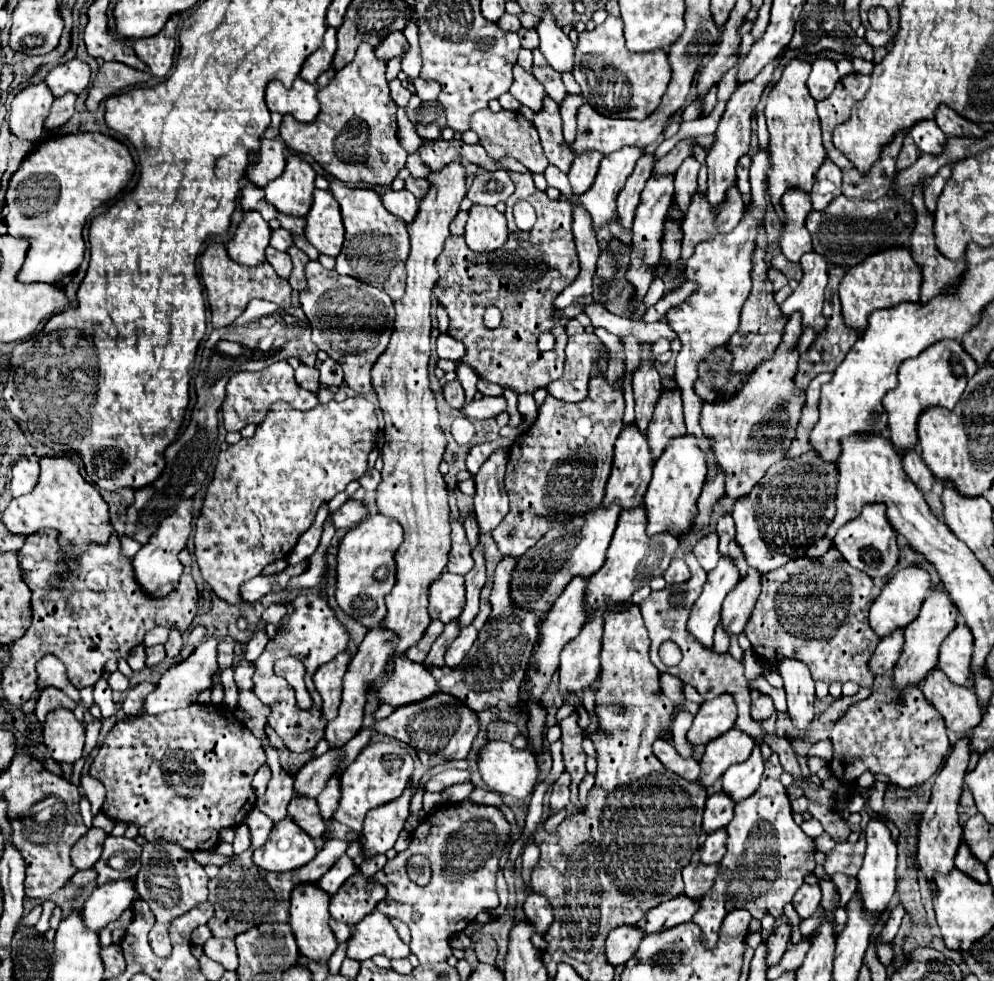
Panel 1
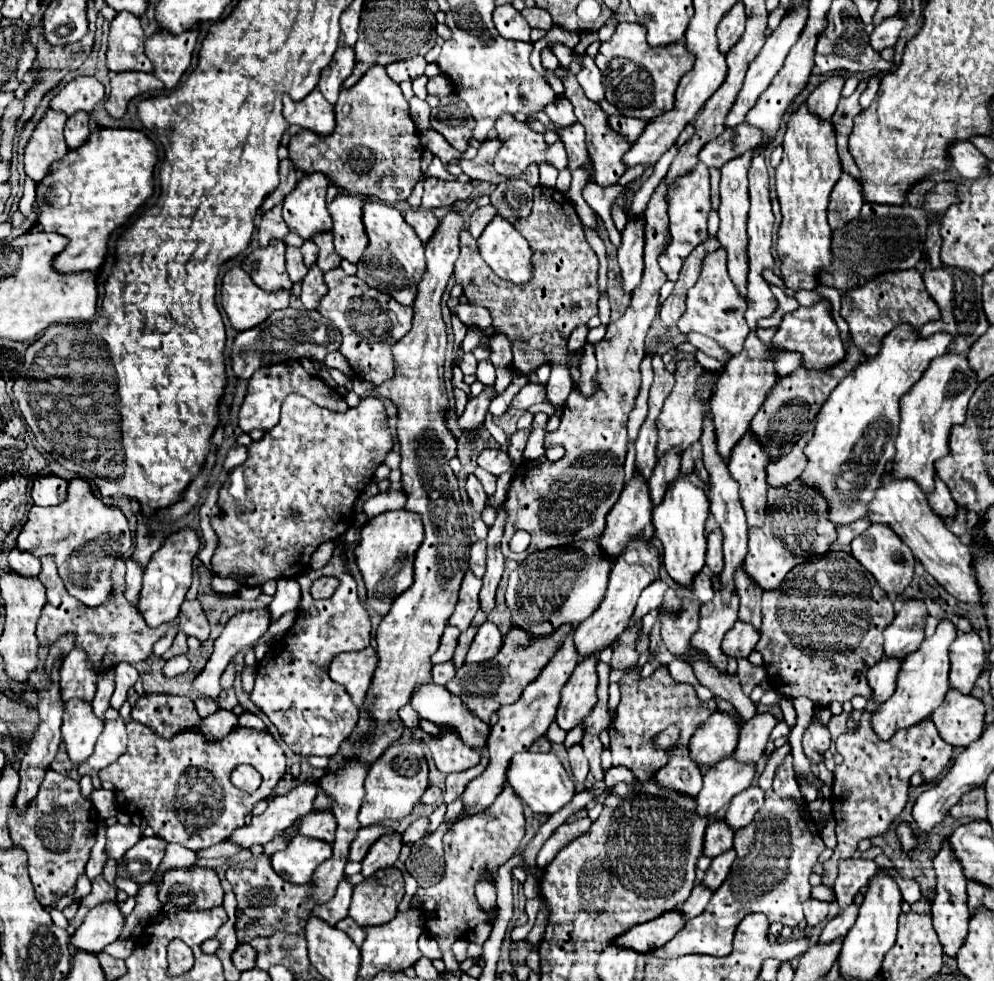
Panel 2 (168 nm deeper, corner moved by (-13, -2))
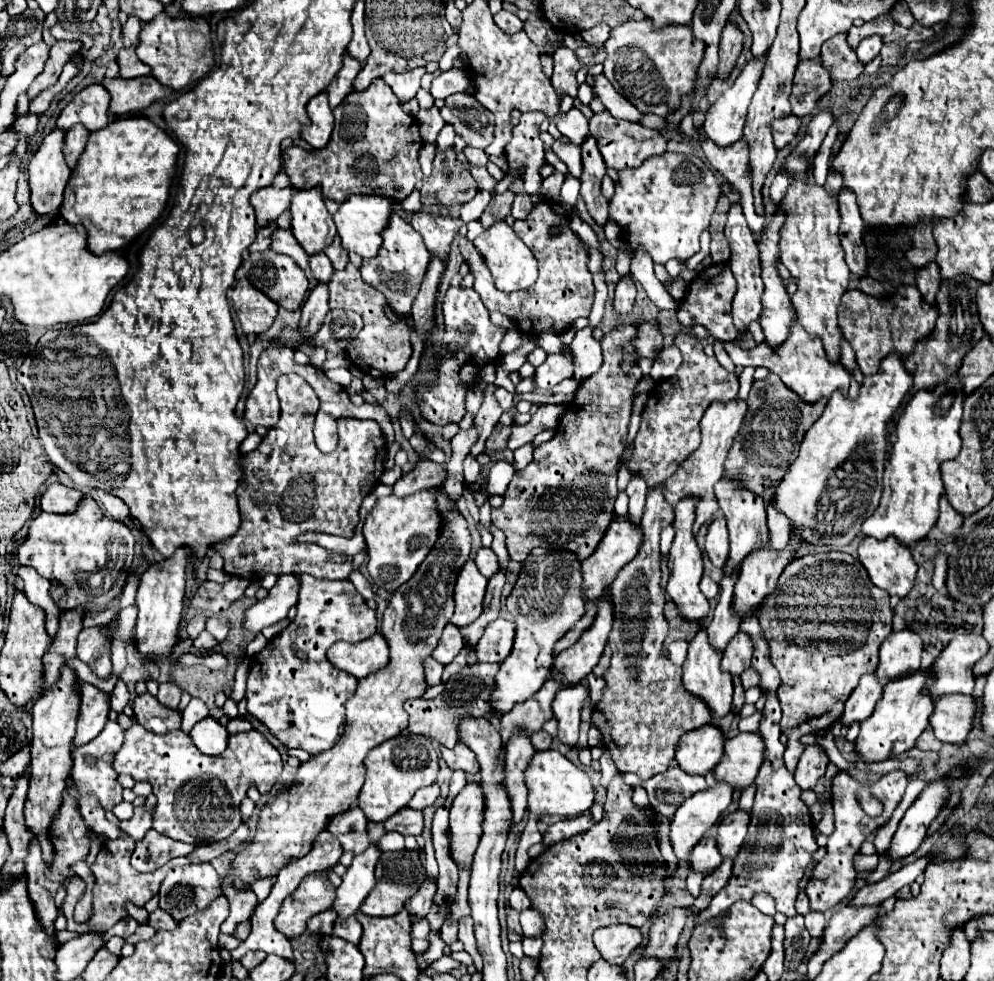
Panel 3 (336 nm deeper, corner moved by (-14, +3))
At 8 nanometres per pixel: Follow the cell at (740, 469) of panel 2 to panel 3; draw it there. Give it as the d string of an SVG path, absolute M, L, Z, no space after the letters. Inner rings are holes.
M722 477L716 483L714 491L718 497L720 509L728 521L728 531L730 531L730 557L724 567L724 573L726 573L726 571L734 571L748 553L766 545L768 535L770 535L768 527L766 527L766 505L764 505L762 495L752 493L750 489L746 489L742 485L742 481L738 481L734 477Z

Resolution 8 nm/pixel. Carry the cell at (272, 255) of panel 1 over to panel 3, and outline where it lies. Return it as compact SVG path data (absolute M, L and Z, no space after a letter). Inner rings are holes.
M276 229L274 231L274 239L272 239L272 249L278 251L278 253L286 253L290 255L302 269L308 269L308 253L302 251L302 247L296 243L292 231L282 231L282 229Z

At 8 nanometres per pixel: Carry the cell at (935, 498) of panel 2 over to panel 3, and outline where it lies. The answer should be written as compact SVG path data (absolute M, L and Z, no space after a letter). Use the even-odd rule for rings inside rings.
M946 493L940 497L940 515L938 515L938 521L936 521L936 525L944 531L944 533L948 533L948 535L954 535L956 531L958 531L958 527L962 525L962 521L964 521L964 517L948 503L948 499L946 499Z

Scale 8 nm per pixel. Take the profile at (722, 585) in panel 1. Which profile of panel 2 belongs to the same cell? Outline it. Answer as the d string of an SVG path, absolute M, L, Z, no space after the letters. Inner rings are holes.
M713 576L713 588L715 598L699 608L699 630L691 636L691 646L699 652L699 656L707 656L707 660L725 674L727 658L721 652L721 640L737 620L739 596L733 594L731 602L725 606L719 592L719 576Z

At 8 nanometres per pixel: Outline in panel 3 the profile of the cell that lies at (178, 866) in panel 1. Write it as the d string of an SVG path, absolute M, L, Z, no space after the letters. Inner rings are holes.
M210 863L174 867L160 887L160 907L174 919L206 909L220 897L220 877Z

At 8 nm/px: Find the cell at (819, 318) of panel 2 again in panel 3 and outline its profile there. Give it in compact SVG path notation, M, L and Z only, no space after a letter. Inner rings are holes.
M792 323L790 325L790 335L784 343L770 347L768 343L760 343L754 349L740 349L734 343L724 343L726 353L732 357L732 361L740 367L752 365L752 367L768 367L772 373L778 373L780 379L784 381L786 387L790 387L792 391L796 391L804 401L814 403L822 397L830 397L832 391L842 389L848 393L848 385L850 385L850 375L844 369L842 363L832 363L824 351L822 339L820 337L810 337L806 333L806 329L800 323Z

